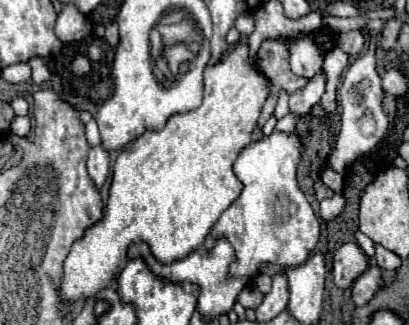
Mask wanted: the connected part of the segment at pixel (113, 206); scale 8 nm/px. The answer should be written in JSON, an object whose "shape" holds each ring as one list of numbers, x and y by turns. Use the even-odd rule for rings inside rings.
{"shape":[[238,43,218,65,206,67,204,101,198,109,172,115,162,131,146,131,122,149,112,167,112,185,104,217,88,227,84,235,72,243,72,249,62,263,58,299,80,301,110,287,120,271,120,265,126,263,126,249,132,243,148,243,152,255,160,263,184,259,190,255,190,251,196,251,204,243,212,225,218,221,218,215,222,215,222,211,230,207,230,203,234,203,242,191,242,183,234,177,232,163,238,153,252,141,260,109,268,97,268,87,268,79,262,77,262,73,254,67,254,59,248,55,248,45]]}

